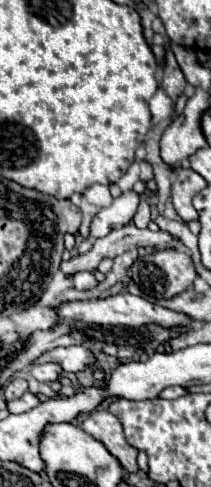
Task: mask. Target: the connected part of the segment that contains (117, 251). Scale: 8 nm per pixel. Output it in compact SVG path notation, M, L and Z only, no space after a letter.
M132 223L120 227L120 229L112 229L106 237L96 239L94 247L86 253L86 255L78 255L72 257L70 261L62 261L62 271L68 275L74 275L78 271L94 271L98 267L98 263L106 257L114 259L118 255L122 255L124 251L136 249L136 247L156 247L156 249L164 249L168 247L168 243L172 243L176 239L172 239L172 235L168 233L152 233L150 229L136 229Z

